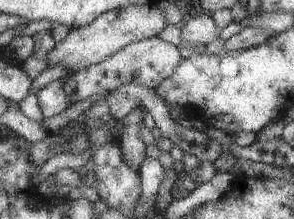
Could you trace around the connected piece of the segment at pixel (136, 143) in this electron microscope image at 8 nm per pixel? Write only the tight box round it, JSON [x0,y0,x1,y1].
[120,106,150,171]

